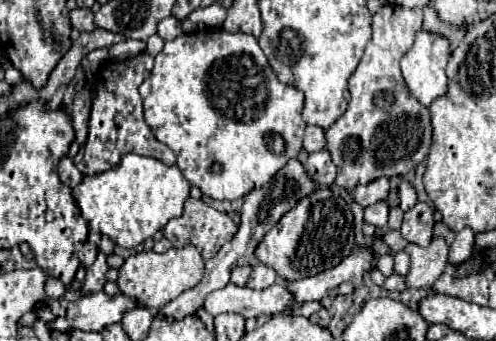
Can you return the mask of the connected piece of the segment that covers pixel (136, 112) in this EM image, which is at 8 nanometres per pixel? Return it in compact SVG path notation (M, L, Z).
M143 52L123 62L109 62L101 72L93 90L89 136L85 144L85 156L83 156L85 174L93 176L113 168L121 160L121 156L129 152L139 156L151 156L161 160L167 166L175 166L173 150L161 144L143 120L143 102L137 88L151 74L151 68L153 68L153 58L147 52Z

